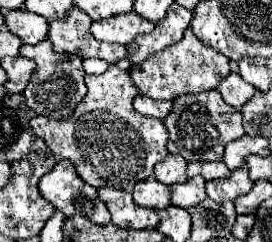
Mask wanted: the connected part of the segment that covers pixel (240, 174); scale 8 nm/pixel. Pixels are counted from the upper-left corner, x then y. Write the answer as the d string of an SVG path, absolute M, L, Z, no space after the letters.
M242 165L232 171L230 177L226 179L214 179L206 181L206 193L214 201L234 201L240 195L246 195L252 189L252 181L248 177L248 167Z

